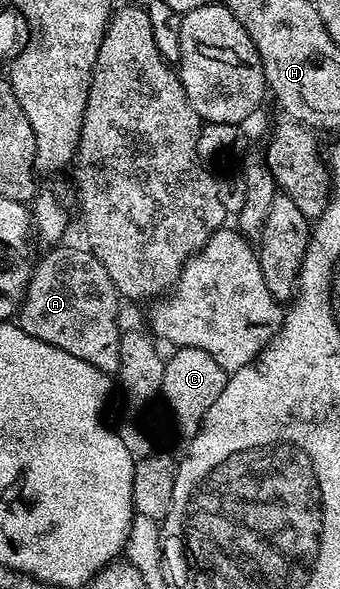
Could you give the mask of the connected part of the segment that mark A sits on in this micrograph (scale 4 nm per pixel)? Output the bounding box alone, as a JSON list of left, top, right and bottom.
[16,244,123,374]

